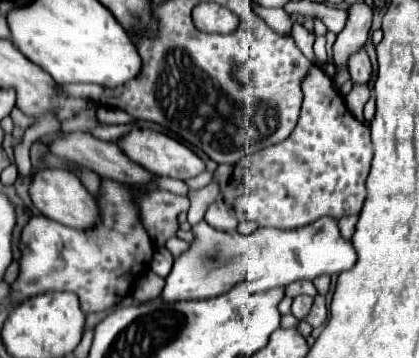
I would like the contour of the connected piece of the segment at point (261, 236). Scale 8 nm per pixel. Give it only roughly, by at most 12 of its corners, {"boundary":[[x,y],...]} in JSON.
{"boundary":[[200,221],[162,299],[268,291],[352,269],[338,223],[228,233]]}

